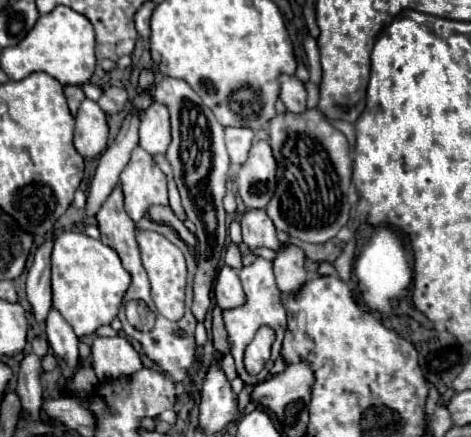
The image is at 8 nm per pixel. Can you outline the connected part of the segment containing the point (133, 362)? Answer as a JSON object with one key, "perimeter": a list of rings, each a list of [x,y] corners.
{"perimeter":[[[95,337],[91,345],[93,369],[99,381],[137,373],[143,365],[133,345],[123,337]]]}

